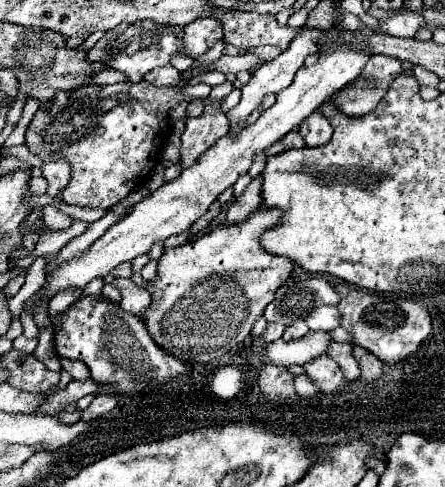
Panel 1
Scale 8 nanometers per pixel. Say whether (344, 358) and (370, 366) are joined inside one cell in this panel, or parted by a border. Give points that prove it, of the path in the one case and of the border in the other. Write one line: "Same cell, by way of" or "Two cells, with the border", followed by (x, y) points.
Two cells, with the border (354, 348), (353, 354), (354, 357), (356, 357), (356, 359), (358, 360), (359, 368), (361, 369), (360, 378)

